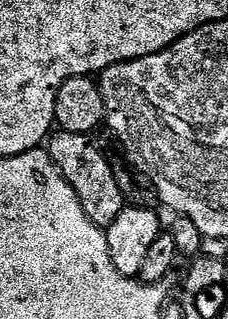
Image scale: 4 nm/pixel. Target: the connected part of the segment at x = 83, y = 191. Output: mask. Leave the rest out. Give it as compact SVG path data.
M60 130L51 135L46 149L62 176L70 184L70 188L74 188L88 219L98 227L107 228L114 224L114 220L118 220L118 216L126 208L126 201L124 202L124 190L120 187L107 156L91 142L92 140L87 134Z

